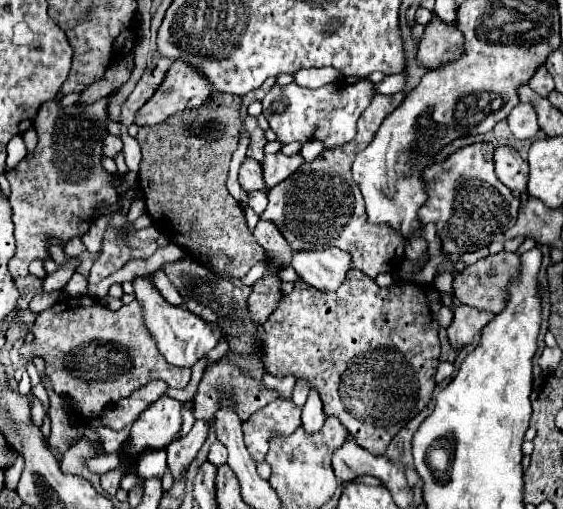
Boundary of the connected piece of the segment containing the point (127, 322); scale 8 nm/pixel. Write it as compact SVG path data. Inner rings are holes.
M88 295L72 297L38 313L32 333L34 339L24 341L20 355L28 361L34 357L44 359L44 373L54 393L72 399L84 421L100 419L110 403L130 397L150 381L160 379L172 389L184 389L190 381L190 369L174 369L158 351L136 299L118 311L110 311ZM68 355L72 359L66 359Z

